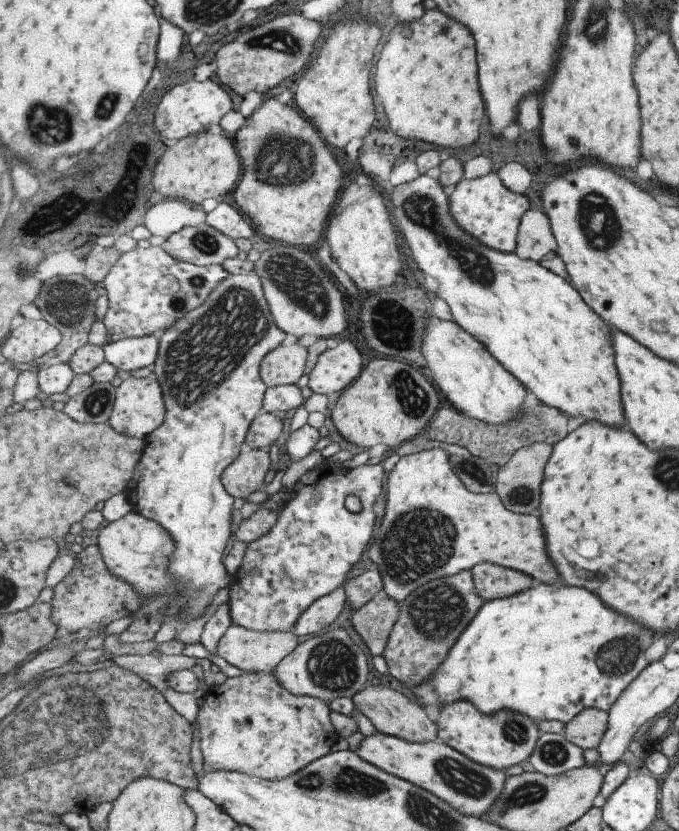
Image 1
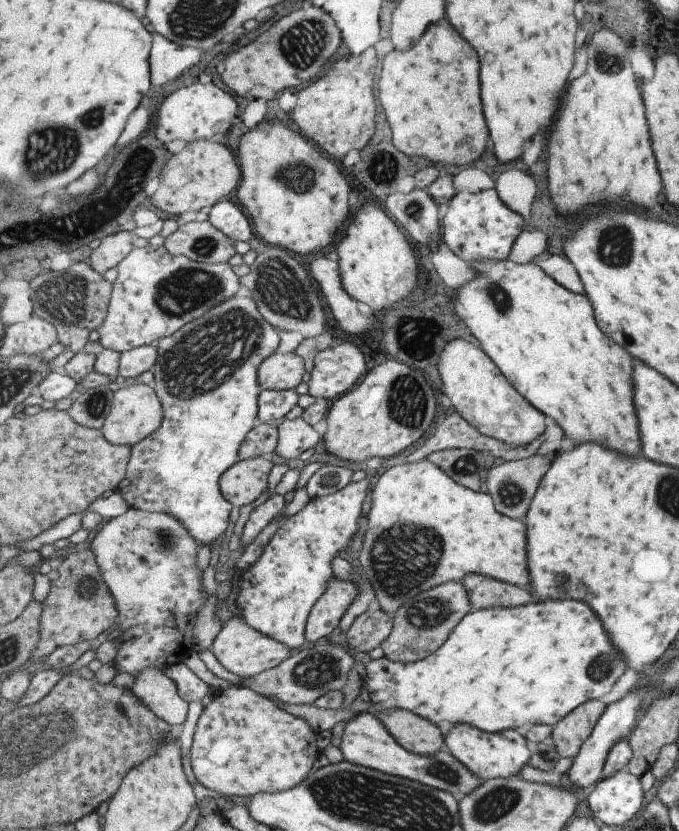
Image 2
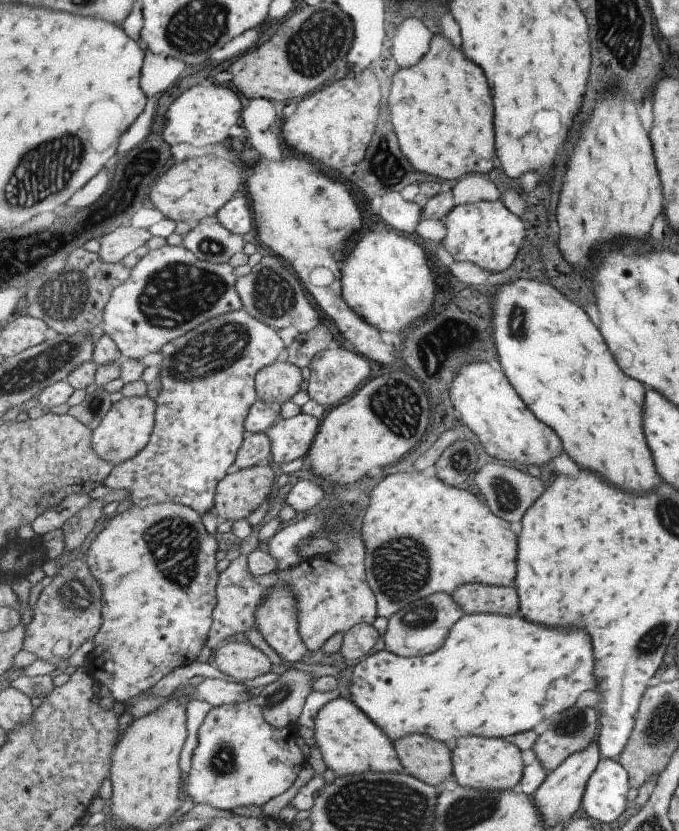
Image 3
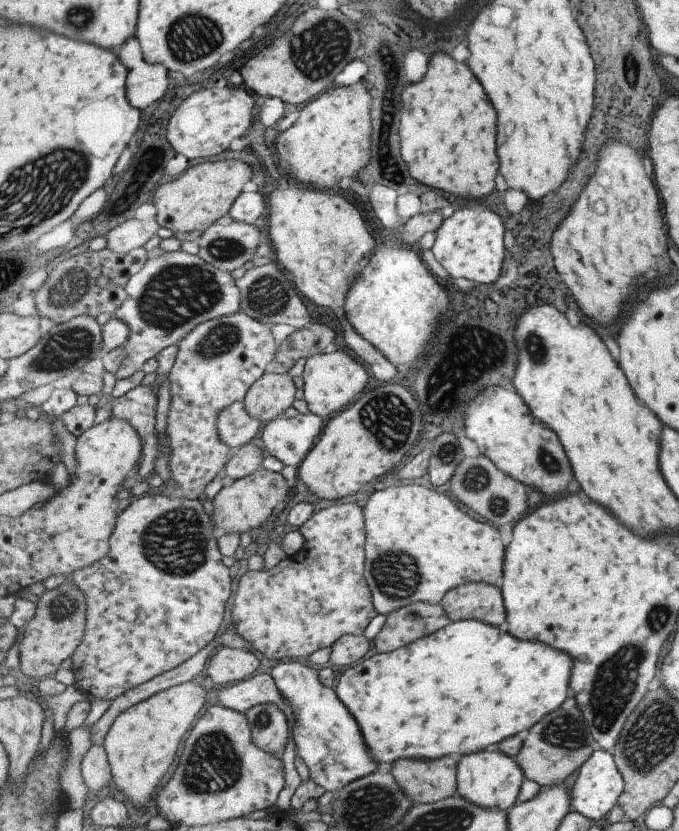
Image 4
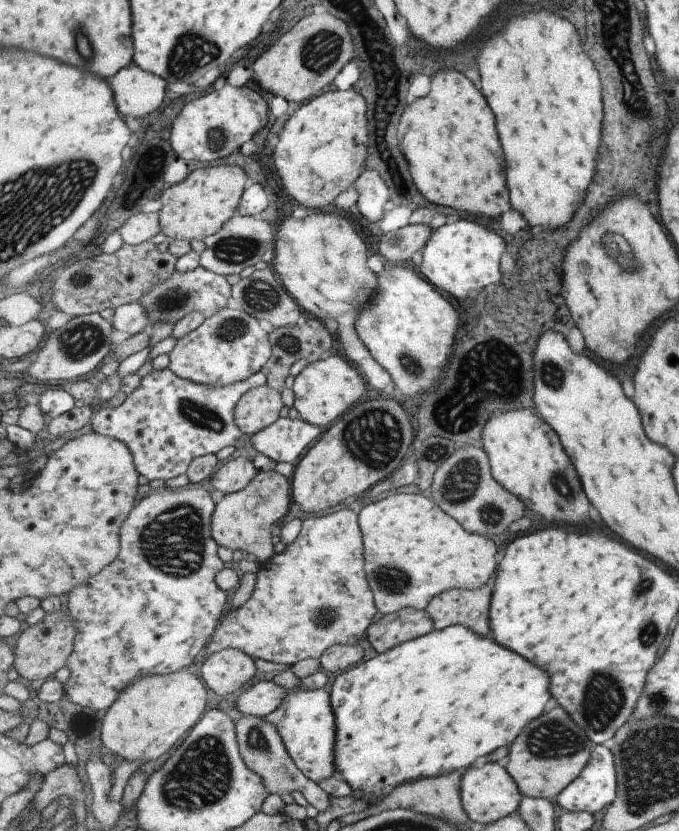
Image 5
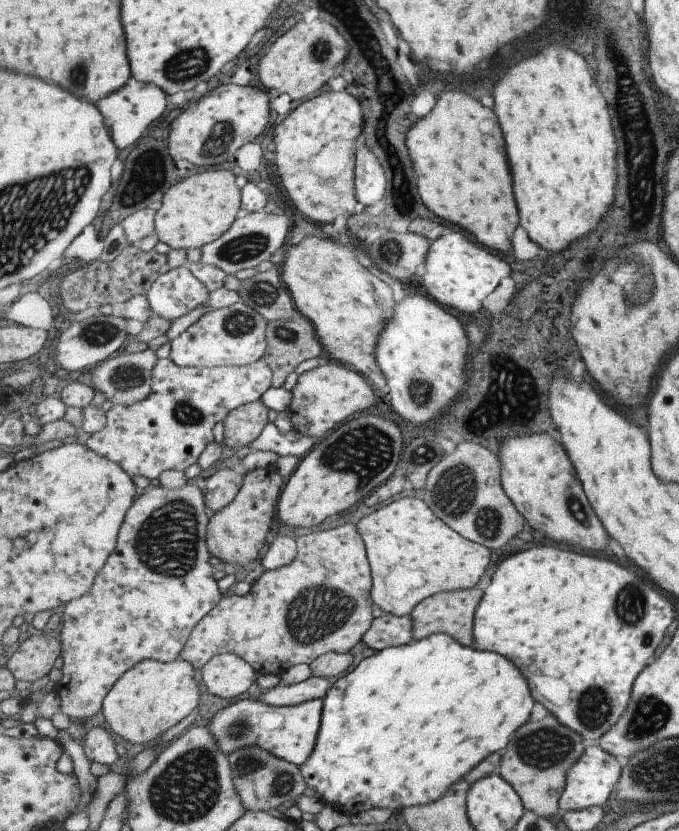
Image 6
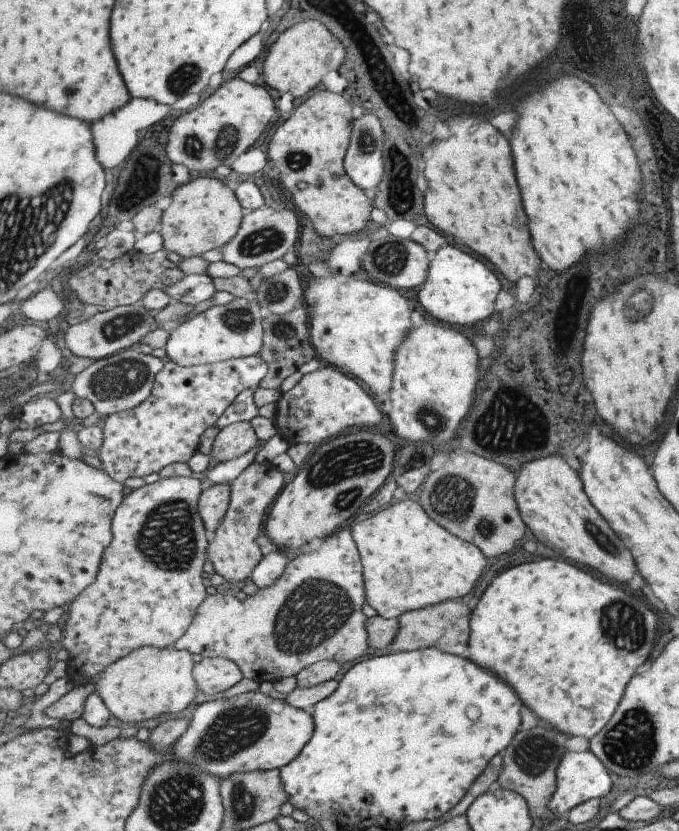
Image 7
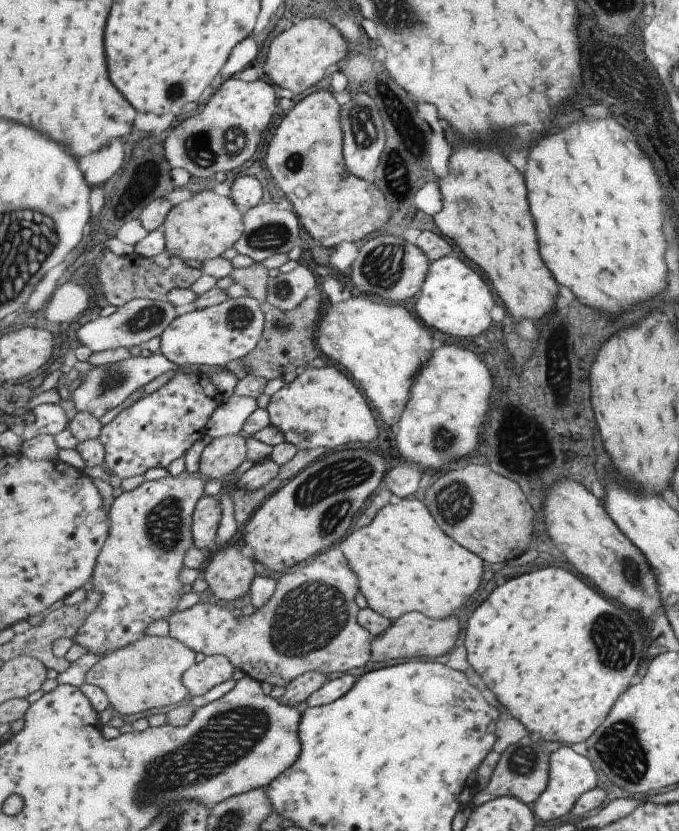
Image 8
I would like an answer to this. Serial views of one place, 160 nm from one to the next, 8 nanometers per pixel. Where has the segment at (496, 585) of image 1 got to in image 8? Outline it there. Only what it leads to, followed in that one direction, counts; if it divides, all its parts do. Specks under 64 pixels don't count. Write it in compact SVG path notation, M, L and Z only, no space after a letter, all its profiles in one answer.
M413 611L404 614L393 622L383 635L377 636L372 644L373 662L393 662L393 660L407 660L407 658L423 658L432 660L447 655L457 644L459 638L459 620L457 618L432 619L424 613Z

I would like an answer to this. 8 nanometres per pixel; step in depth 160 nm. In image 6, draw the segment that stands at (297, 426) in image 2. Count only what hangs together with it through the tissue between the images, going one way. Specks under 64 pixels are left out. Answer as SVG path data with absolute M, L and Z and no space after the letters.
M267 423L261 436L251 444L252 450L270 450L279 456L293 455L304 458L319 441L313 437L305 436L293 428L286 434L279 432L279 428L273 423Z

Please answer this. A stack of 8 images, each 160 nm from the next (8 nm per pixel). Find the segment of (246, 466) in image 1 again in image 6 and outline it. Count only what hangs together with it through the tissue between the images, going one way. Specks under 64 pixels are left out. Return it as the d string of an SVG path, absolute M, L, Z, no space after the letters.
M277 468L253 469L244 472L244 484L237 498L227 508L214 513L208 524L208 547L216 561L229 562L238 568L240 565L255 562L261 556L261 550L267 542L267 534L271 526L275 526L273 520L278 511L279 496L282 495L281 492L284 492L285 485L285 479L279 474Z

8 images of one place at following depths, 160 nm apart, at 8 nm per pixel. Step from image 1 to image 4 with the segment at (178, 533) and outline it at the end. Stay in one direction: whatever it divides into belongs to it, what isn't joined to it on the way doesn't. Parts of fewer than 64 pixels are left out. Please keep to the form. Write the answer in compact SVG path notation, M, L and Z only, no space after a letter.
M239 312L201 323L181 340L179 348L169 374L171 406L167 417L174 448L169 469L176 485L167 485L162 493L197 499L235 452L220 439L220 416L233 403L243 401L253 383L272 368L280 346L270 325Z

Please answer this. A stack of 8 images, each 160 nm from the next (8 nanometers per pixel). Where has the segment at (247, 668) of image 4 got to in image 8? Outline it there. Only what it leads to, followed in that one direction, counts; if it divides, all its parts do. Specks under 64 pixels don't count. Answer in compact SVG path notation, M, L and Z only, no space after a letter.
M211 655L192 666L184 675L184 683L190 695L203 696L217 684L233 678L235 667L225 655Z

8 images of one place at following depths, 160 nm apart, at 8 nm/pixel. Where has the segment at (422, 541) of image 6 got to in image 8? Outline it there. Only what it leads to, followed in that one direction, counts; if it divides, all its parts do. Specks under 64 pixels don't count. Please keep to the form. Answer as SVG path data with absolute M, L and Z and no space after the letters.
M397 499L382 508L371 526L355 528L339 547L359 576L367 606L393 622L413 611L432 619L455 615L479 590L489 566L445 534L428 504L418 499Z

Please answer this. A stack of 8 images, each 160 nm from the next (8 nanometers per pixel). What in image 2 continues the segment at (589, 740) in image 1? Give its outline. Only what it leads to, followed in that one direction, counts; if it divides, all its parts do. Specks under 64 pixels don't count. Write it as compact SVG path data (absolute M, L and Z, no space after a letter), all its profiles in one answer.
M599 699L587 701L553 727L551 737L561 757L573 759L579 754L581 746L591 736L593 726L603 716L605 707Z

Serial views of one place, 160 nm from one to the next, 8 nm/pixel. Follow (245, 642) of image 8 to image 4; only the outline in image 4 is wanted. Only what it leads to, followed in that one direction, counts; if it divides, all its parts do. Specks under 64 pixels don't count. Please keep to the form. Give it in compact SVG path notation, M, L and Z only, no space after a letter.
M340 501L334 503L329 507L323 507L317 511L303 526L297 528L299 533L303 536L303 544L299 551L295 554L282 560L277 566L272 569L265 569L263 571L247 571L238 581L238 589L234 598L234 605L231 610L231 624L236 626L236 631L246 638L254 648L267 658L273 660L295 660L294 658L307 658L319 649L331 648L342 636L355 635L361 636L365 632L365 628L369 626L369 622L377 616L378 612L374 605L374 596L372 588L369 586L368 580L365 578L366 569L366 520L364 515L364 508L358 506L353 501L346 503Z

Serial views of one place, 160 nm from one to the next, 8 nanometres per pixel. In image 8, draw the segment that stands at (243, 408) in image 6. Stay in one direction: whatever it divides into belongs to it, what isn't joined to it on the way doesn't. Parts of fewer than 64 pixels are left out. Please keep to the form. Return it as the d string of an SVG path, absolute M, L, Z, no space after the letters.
M246 435L213 438L204 448L199 460L199 472L205 479L222 479L235 472L247 460Z

